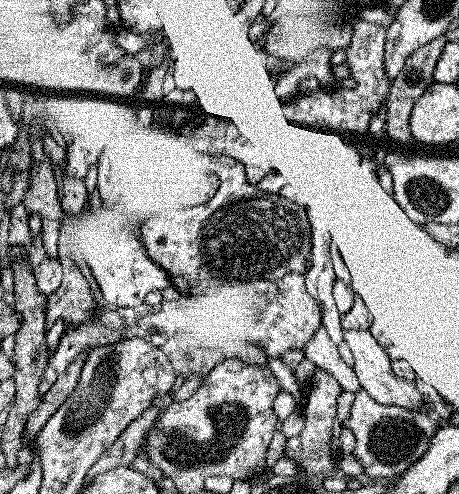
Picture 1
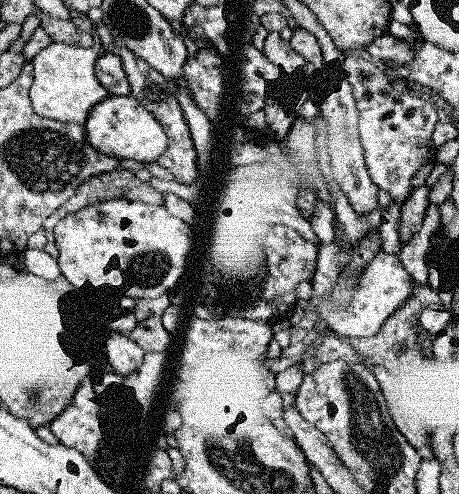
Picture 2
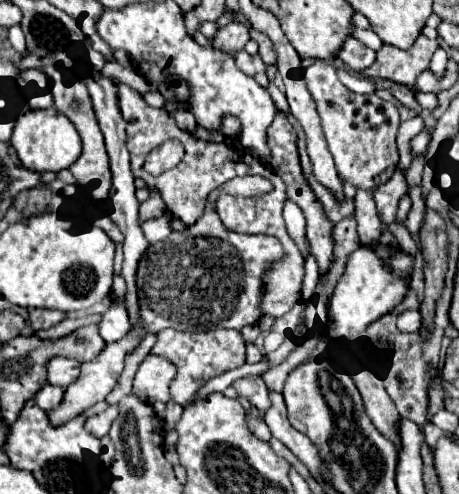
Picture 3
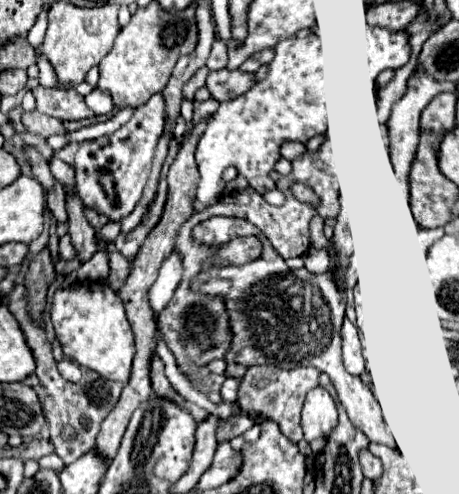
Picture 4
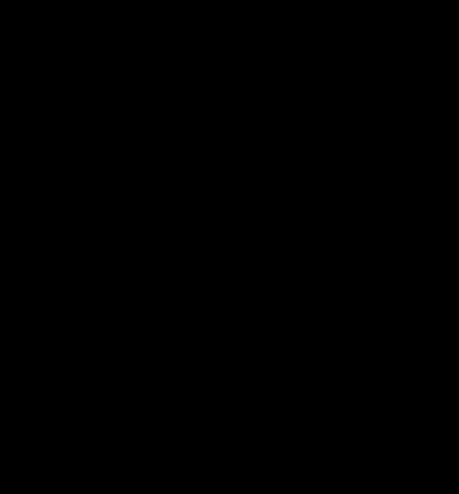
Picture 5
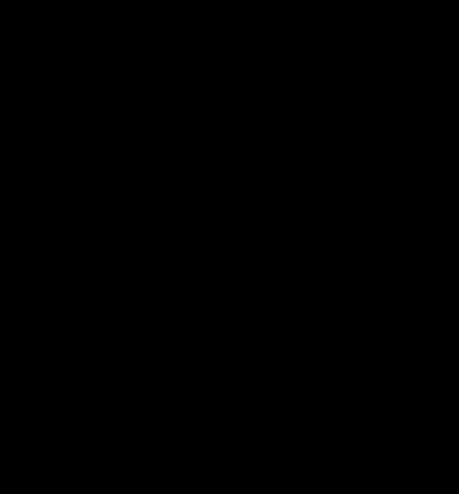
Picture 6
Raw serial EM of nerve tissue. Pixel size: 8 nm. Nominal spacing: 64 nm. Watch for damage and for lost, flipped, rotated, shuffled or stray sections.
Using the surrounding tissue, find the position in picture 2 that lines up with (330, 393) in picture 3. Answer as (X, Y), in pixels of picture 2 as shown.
(348, 389)

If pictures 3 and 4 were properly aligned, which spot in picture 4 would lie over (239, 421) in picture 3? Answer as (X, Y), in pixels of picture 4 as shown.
(241, 461)

